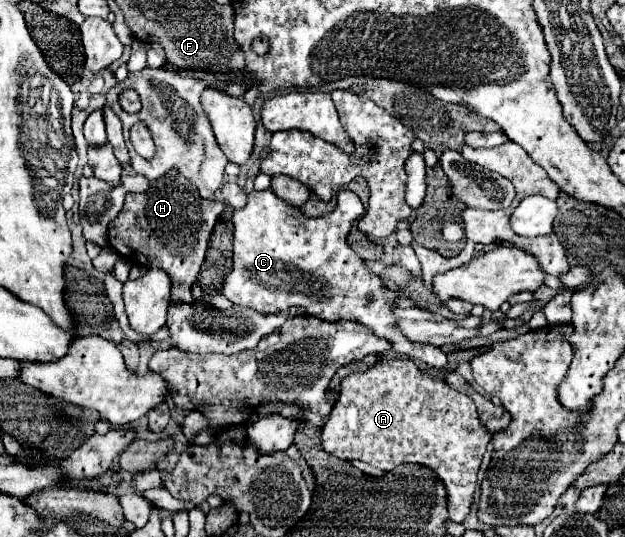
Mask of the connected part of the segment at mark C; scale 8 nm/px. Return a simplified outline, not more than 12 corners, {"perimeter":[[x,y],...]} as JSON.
{"perimeter":[[271,189],[233,213],[219,293],[261,313],[351,319],[435,369],[397,293],[349,247],[353,191],[311,219]]}

